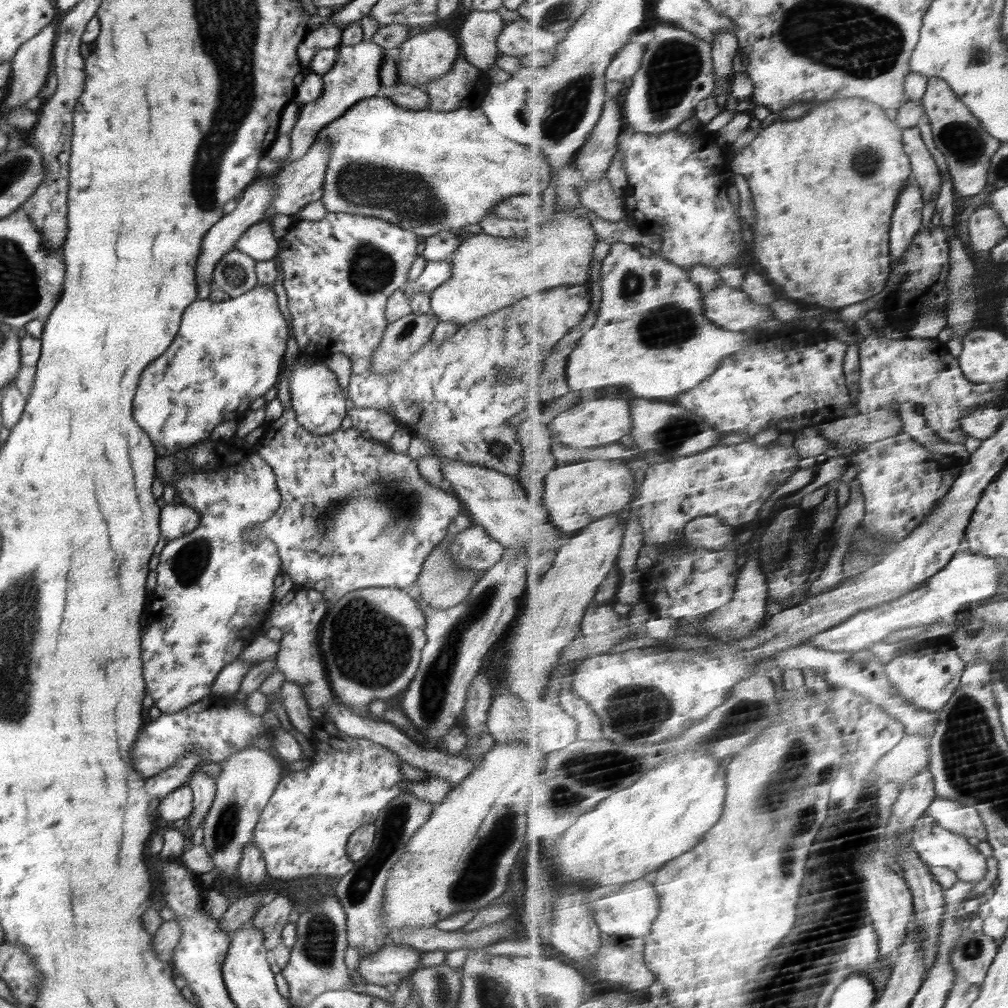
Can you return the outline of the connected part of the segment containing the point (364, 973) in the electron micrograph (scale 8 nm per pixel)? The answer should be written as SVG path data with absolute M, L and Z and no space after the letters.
M388 941L372 955L362 957L356 972L368 983L386 986L398 984L412 968L418 968L420 951Z

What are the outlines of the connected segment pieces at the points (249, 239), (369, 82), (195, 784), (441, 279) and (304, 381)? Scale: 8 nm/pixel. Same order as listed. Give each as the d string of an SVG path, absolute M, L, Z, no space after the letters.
M268 220L258 221L242 236L238 237L234 249L248 254L256 262L275 259L280 245L272 232L271 222Z
M360 41L352 46L340 44L337 48L337 57L332 68L321 76L323 80L322 94L309 104L300 107L297 121L290 132L291 150L290 156L286 156L281 161L281 166L296 161L306 155L310 150L310 145L317 139L318 132L326 126L340 118L344 112L348 111L359 100L370 98L378 92L381 86L379 70L380 62L384 58L385 49L382 46L370 41Z
M199 767L190 775L187 785L191 789L193 795L194 811L187 819L189 821L188 829L190 834L194 834L196 828L202 820L205 820L208 810L211 808L215 796L215 779L208 776L206 772Z
M426 259L424 270L414 282L406 282L402 287L404 295L411 300L412 293L430 293L452 276L452 263L449 260L430 261Z
M305 353L296 356L293 371L290 373L289 391L291 407L296 413L295 419L307 432L322 436L335 432L346 417L346 393L342 390L336 376L323 364L319 364Z

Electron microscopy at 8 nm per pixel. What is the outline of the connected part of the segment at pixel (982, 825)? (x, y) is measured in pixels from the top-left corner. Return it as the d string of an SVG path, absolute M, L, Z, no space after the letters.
M937 797L926 814L932 816L944 828L968 838L975 836L982 841L988 841L990 838L984 816L977 805L964 805L956 800Z

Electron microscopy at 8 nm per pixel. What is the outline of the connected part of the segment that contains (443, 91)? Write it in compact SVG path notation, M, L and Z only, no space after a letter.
M460 52L446 75L426 83L424 89L430 100L427 106L434 111L480 107L491 83L490 78L483 79L478 67L470 64Z

